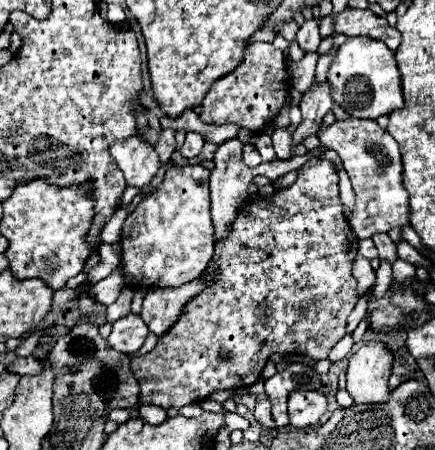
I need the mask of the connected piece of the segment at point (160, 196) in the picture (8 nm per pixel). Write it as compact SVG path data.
M202 165L170 167L162 185L126 217L120 237L120 269L132 291L180 287L206 269L214 253L208 177L210 171Z

